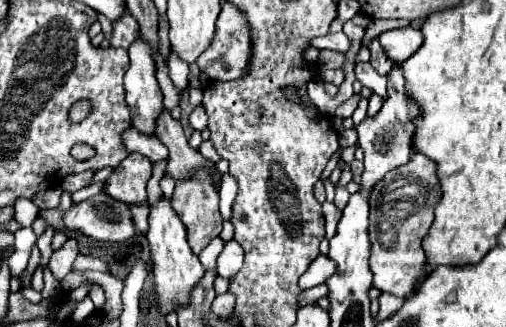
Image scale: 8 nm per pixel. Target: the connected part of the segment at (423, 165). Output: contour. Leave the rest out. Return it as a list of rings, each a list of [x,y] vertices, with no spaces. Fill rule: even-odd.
[[[421,153],[411,157],[407,165],[387,173],[387,177],[379,185],[375,185],[375,193],[371,197],[369,229],[369,269],[373,273],[373,287],[405,299],[419,285],[427,271],[427,257],[421,241],[433,225],[433,211],[441,201],[441,195],[443,193],[437,179],[437,163]]]

